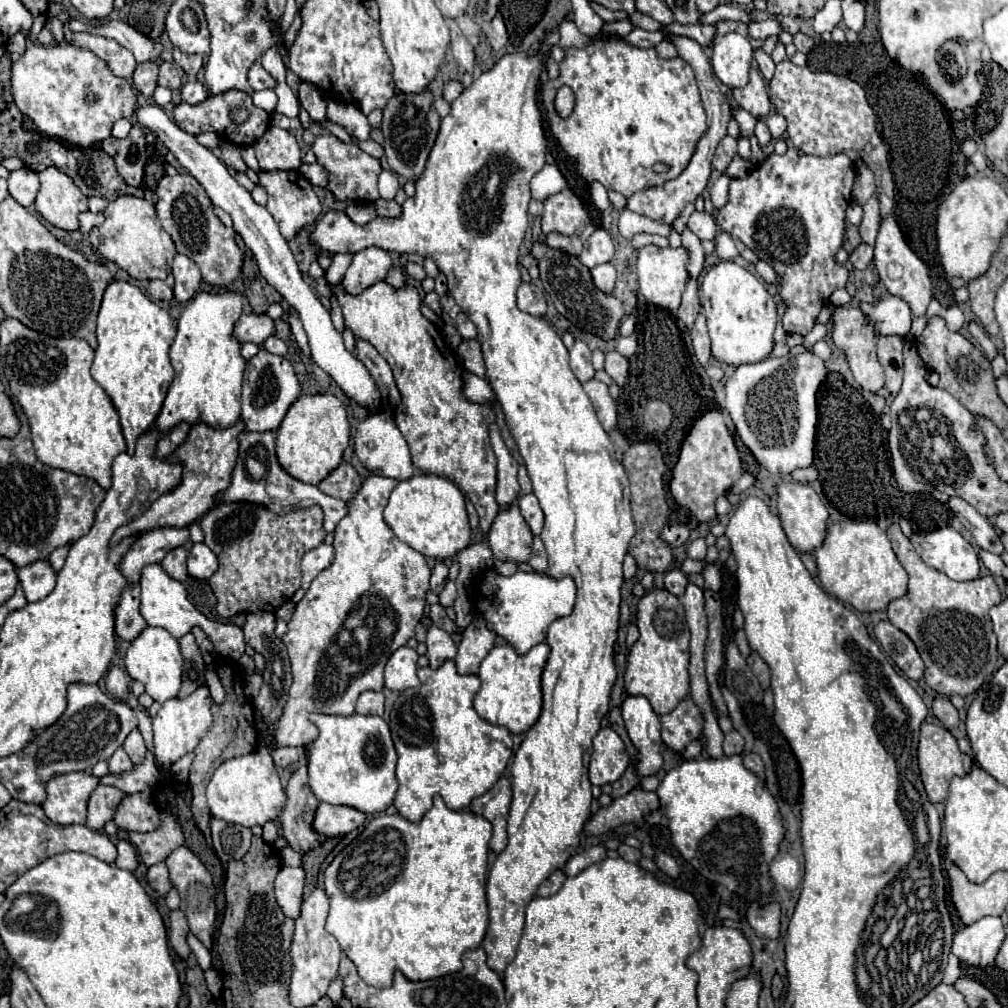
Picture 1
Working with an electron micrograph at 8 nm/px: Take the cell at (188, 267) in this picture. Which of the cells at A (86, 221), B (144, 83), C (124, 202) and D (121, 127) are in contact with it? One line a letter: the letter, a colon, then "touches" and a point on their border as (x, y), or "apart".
A: apart
B: apart
C: touches (170, 263)
D: apart

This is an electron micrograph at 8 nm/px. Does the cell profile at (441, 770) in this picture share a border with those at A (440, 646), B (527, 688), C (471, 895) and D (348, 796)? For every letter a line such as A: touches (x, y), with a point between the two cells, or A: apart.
A: touches (441, 665)
B: touches (479, 715)
C: touches (429, 808)
D: touches (396, 761)

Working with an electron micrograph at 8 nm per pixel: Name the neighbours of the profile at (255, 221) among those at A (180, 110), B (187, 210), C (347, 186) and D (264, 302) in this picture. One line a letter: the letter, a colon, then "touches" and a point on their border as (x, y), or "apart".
A: touches (182, 128)
B: touches (202, 187)
C: apart
D: touches (263, 276)

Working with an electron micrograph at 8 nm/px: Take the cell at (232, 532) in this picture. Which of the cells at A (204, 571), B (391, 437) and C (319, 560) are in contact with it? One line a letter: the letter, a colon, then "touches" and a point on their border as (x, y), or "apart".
A: touches (216, 559)
B: apart
C: touches (301, 560)

